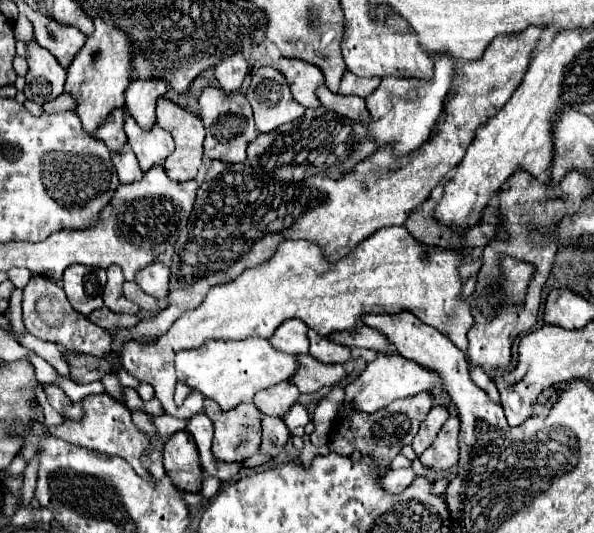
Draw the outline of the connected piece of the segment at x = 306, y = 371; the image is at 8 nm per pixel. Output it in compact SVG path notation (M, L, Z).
M309 354L299 356L297 364L299 366L291 376L291 384L295 384L301 394L311 394L325 386L333 386L347 376L341 364L323 364Z

